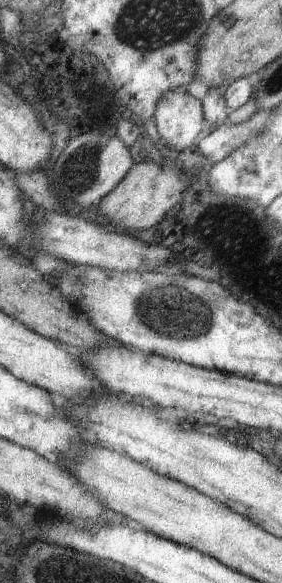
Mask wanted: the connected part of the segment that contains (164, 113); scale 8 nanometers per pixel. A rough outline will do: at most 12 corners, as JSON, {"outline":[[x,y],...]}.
{"outline":[[166,92],[152,120],[162,144],[180,154],[204,128],[202,102]]}

